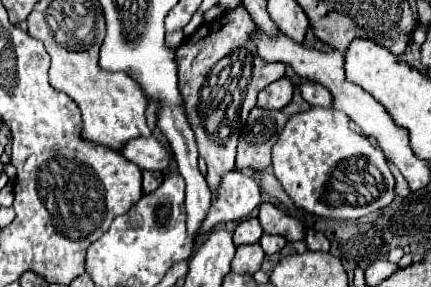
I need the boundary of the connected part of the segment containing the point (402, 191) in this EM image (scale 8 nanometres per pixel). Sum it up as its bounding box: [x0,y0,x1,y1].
[390,163,410,195]

